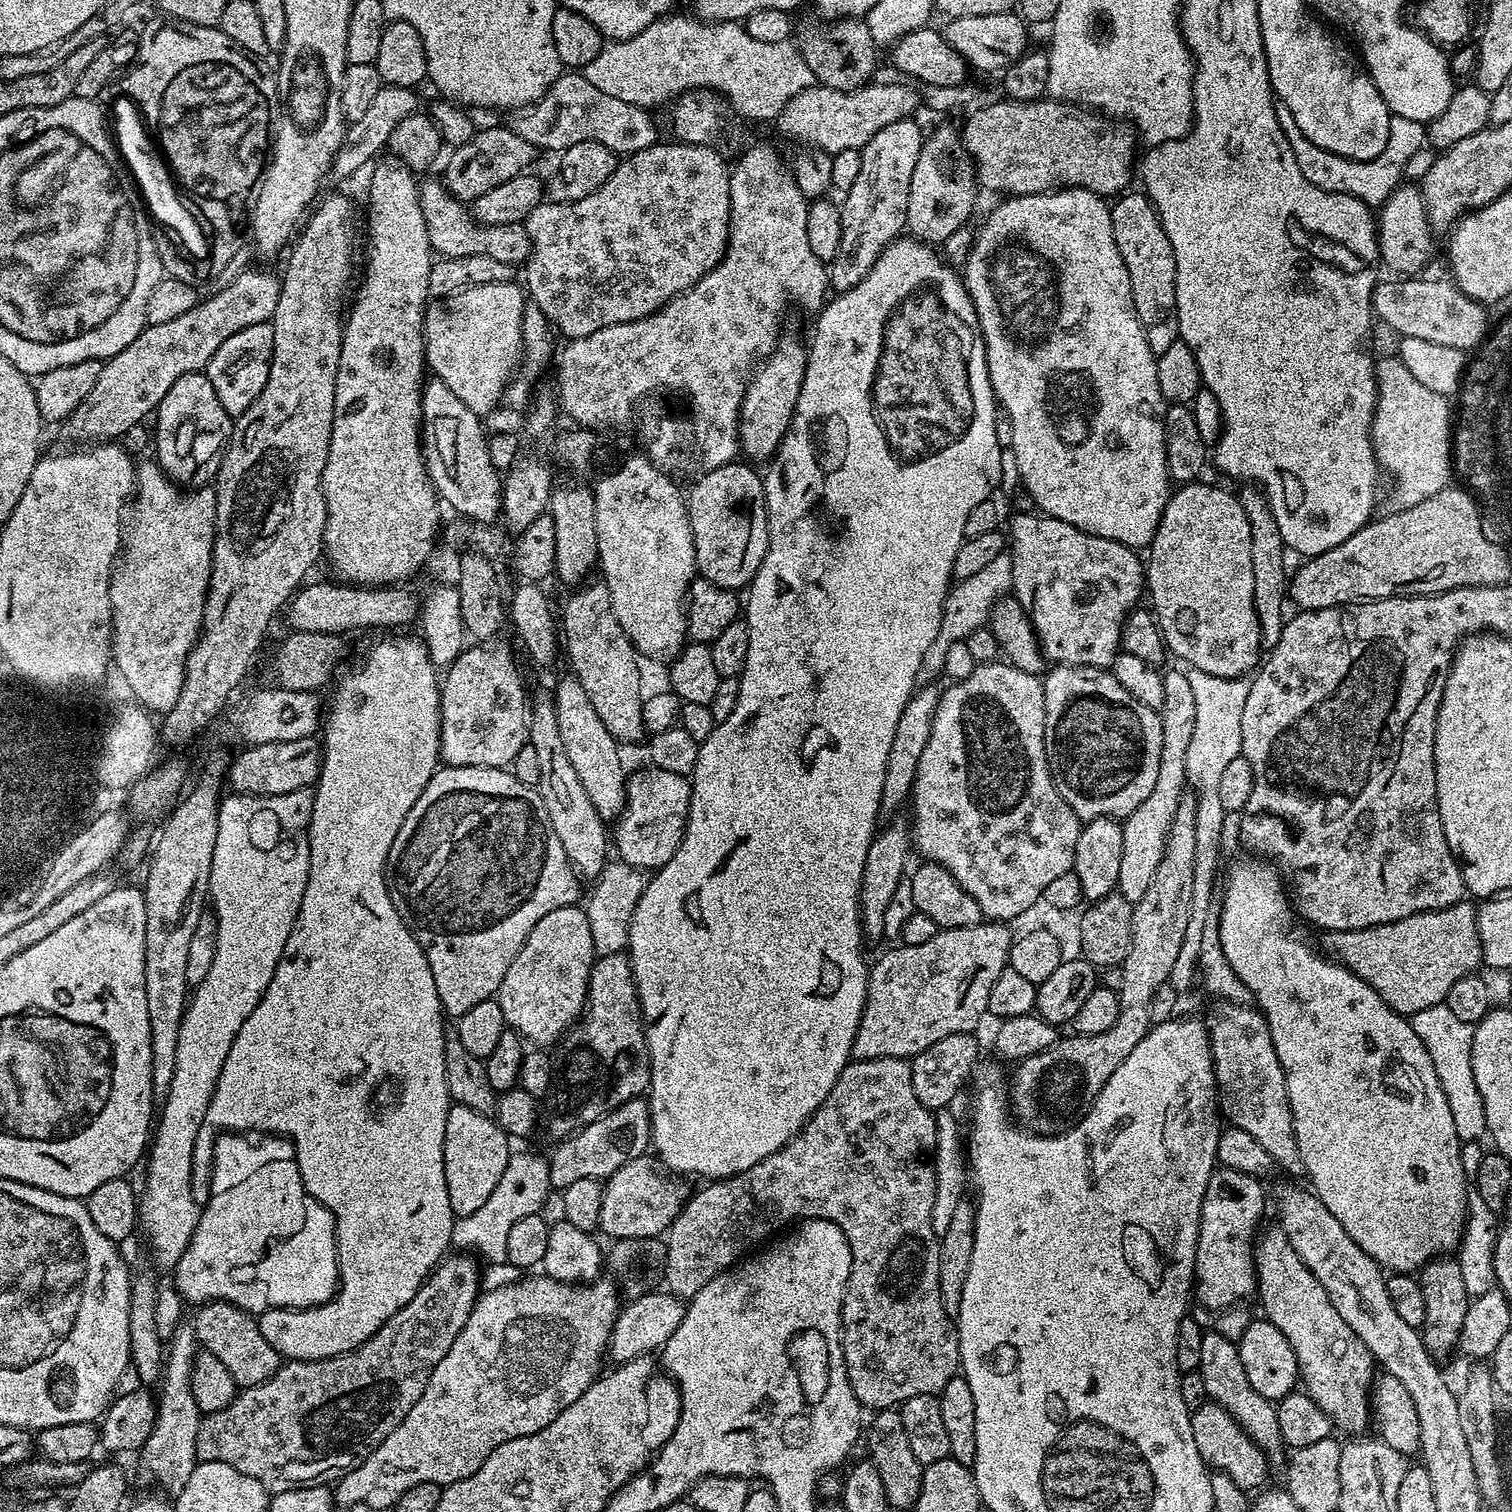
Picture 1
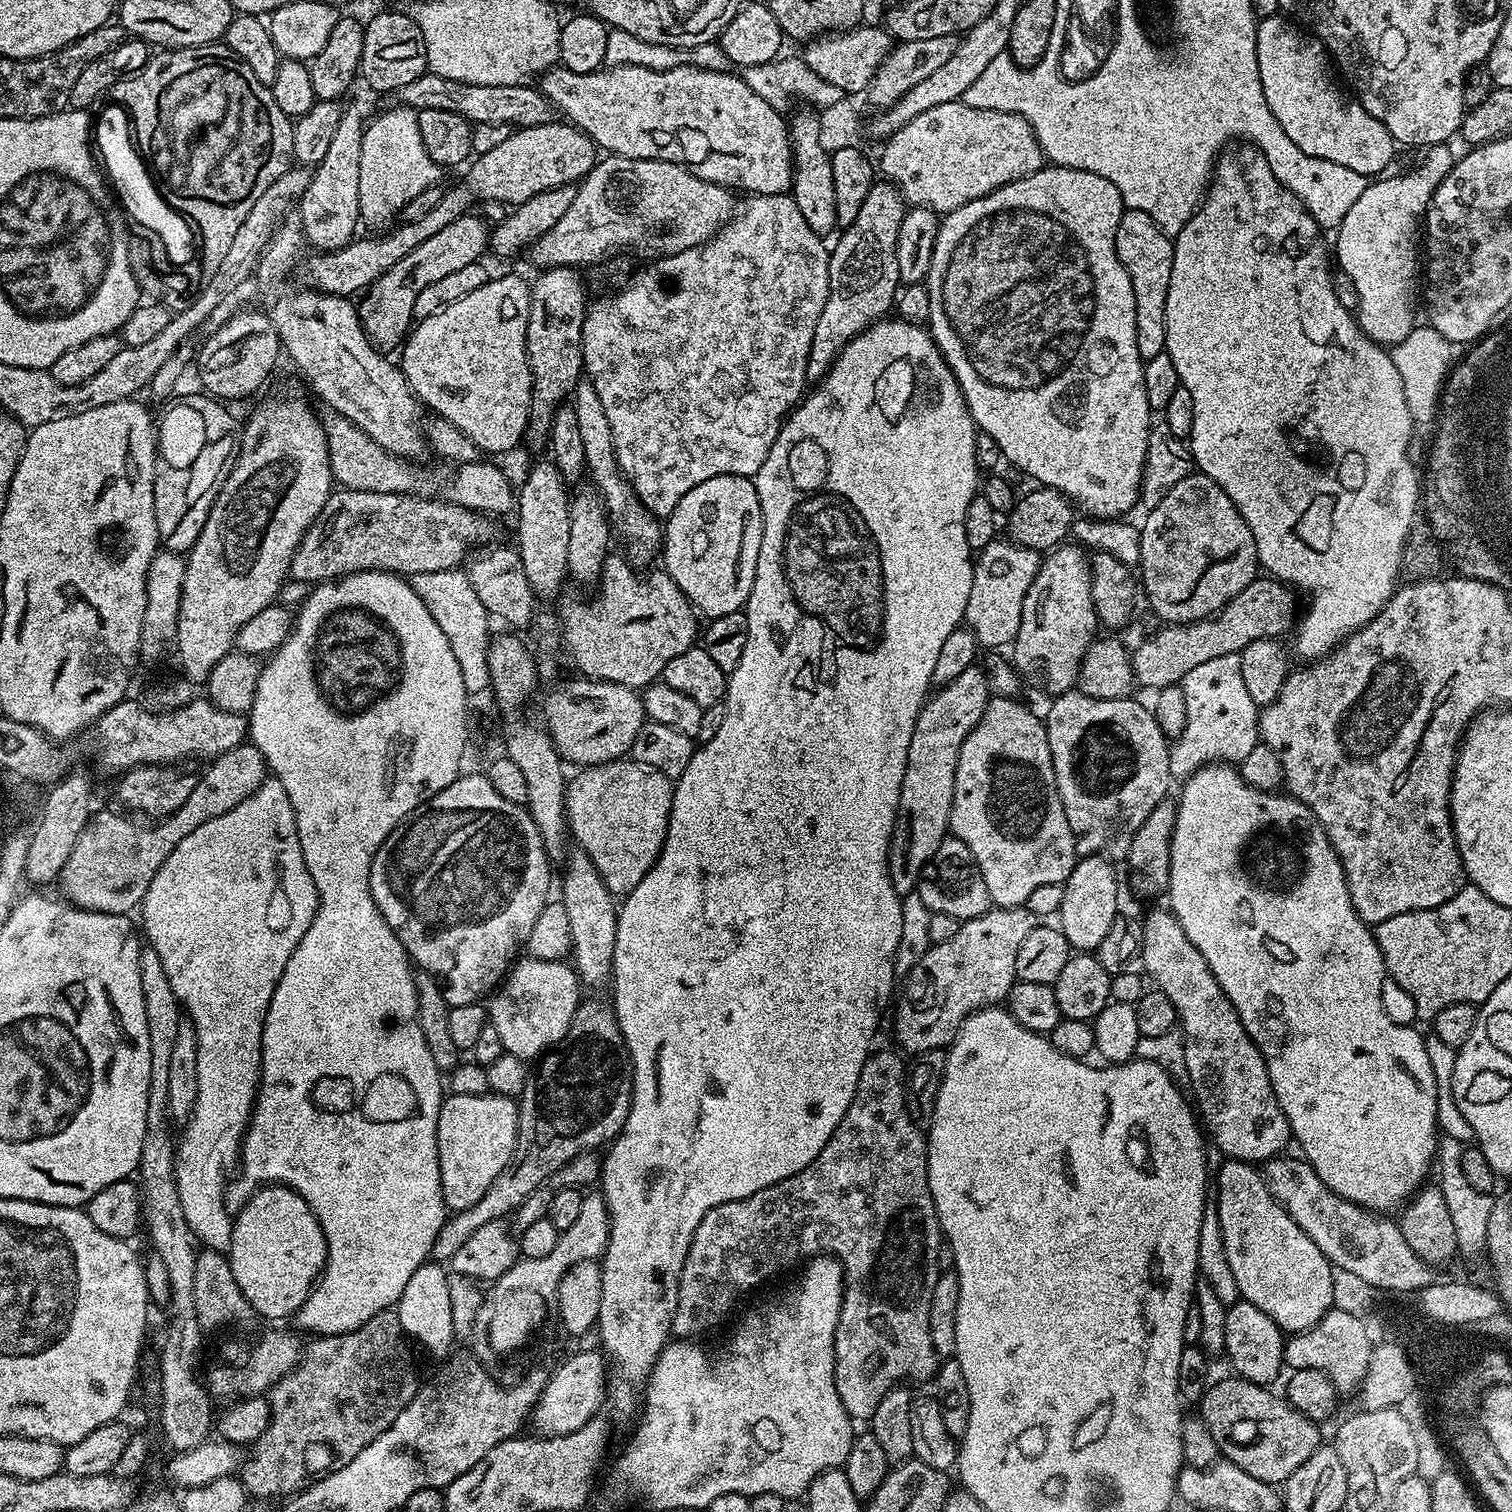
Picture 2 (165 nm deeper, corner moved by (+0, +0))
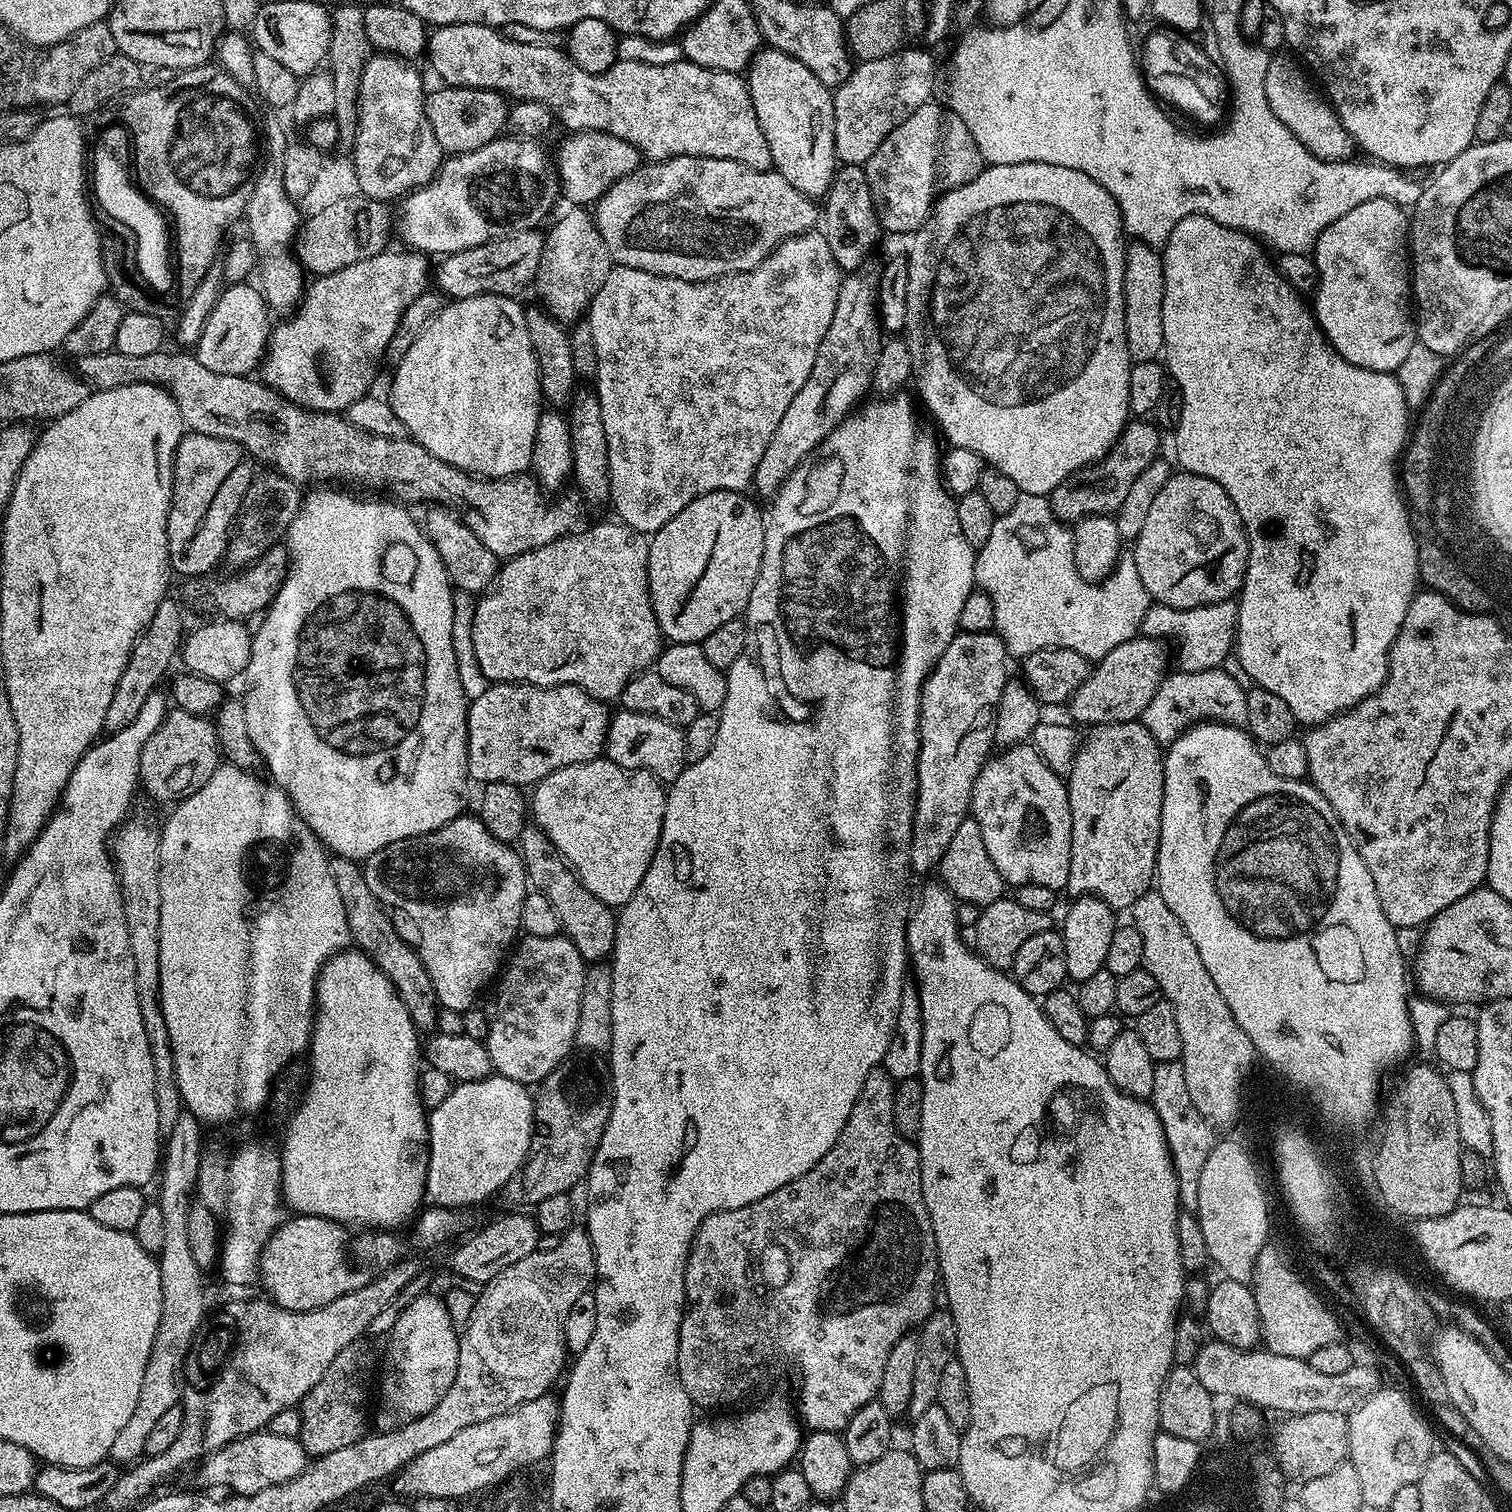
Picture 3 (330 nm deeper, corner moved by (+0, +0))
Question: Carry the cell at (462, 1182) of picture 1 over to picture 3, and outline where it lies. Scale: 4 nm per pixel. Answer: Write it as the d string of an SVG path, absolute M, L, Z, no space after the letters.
M493 1074L478 1082L457 1083L452 1093L441 1102L437 1108L427 1113L428 1117L428 1173L424 1183L424 1191L427 1199L437 1208L459 1208L468 1210L471 1204L480 1204L488 1200L492 1195L499 1193L512 1180L513 1176L524 1167L524 1161L528 1159L528 1151L532 1149L532 1133L534 1131L534 1099L527 1087L510 1078L499 1074Z

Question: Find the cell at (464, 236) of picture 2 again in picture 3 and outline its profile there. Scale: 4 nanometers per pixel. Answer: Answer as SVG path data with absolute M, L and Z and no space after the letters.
M385 250L374 254L374 258L354 262L354 266L342 266L342 270L334 270L334 274L315 277L305 287L291 315L271 329L264 359L258 368L263 383L287 403L309 408L312 412L344 414L358 398L369 395L371 388L368 387L376 376L380 355L385 355L406 306L430 288L429 257L422 252L400 251L404 252Z

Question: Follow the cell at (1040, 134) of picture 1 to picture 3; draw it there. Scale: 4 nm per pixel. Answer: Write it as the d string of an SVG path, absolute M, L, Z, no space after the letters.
M940 102L924 104L902 126L894 126L882 146L863 165L881 229L885 233L907 234L915 234L926 223L936 201L945 192L970 182L984 167L984 159L970 130L966 130L966 122Z

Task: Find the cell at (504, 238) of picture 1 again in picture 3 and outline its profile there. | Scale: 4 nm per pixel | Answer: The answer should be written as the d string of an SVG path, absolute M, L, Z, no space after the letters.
M672 156L668 160L645 163L638 170L626 174L626 178L614 182L614 186L610 186L610 190L606 190L606 194L601 196L594 205L596 228L600 232L600 237L606 242L613 261L619 267L646 270L650 274L669 276L686 282L717 280L720 276L733 276L735 272L754 270L754 266L763 262L789 236L813 231L821 216L822 212L817 201L811 196L802 194L802 190L794 190L794 186L790 186L790 182L786 182L786 178L782 178L782 174L778 174L775 170L759 172L750 166L742 166L733 160L706 158L705 156Z

